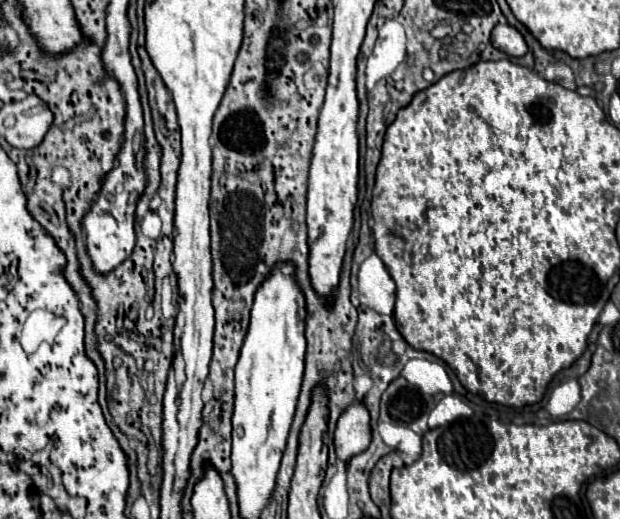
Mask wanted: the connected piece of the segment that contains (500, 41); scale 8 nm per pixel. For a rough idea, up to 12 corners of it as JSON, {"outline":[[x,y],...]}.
{"outline":[[496,25],[492,45],[510,57],[528,51],[522,33]]}

